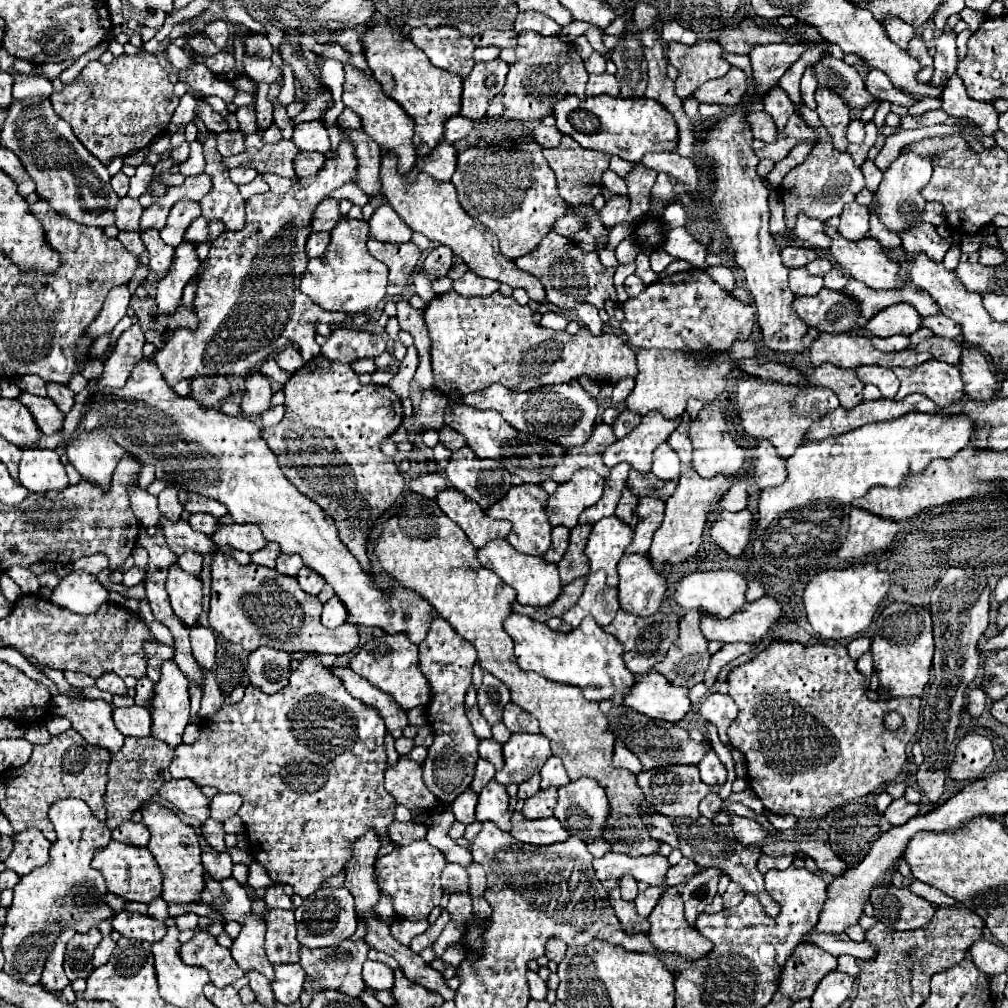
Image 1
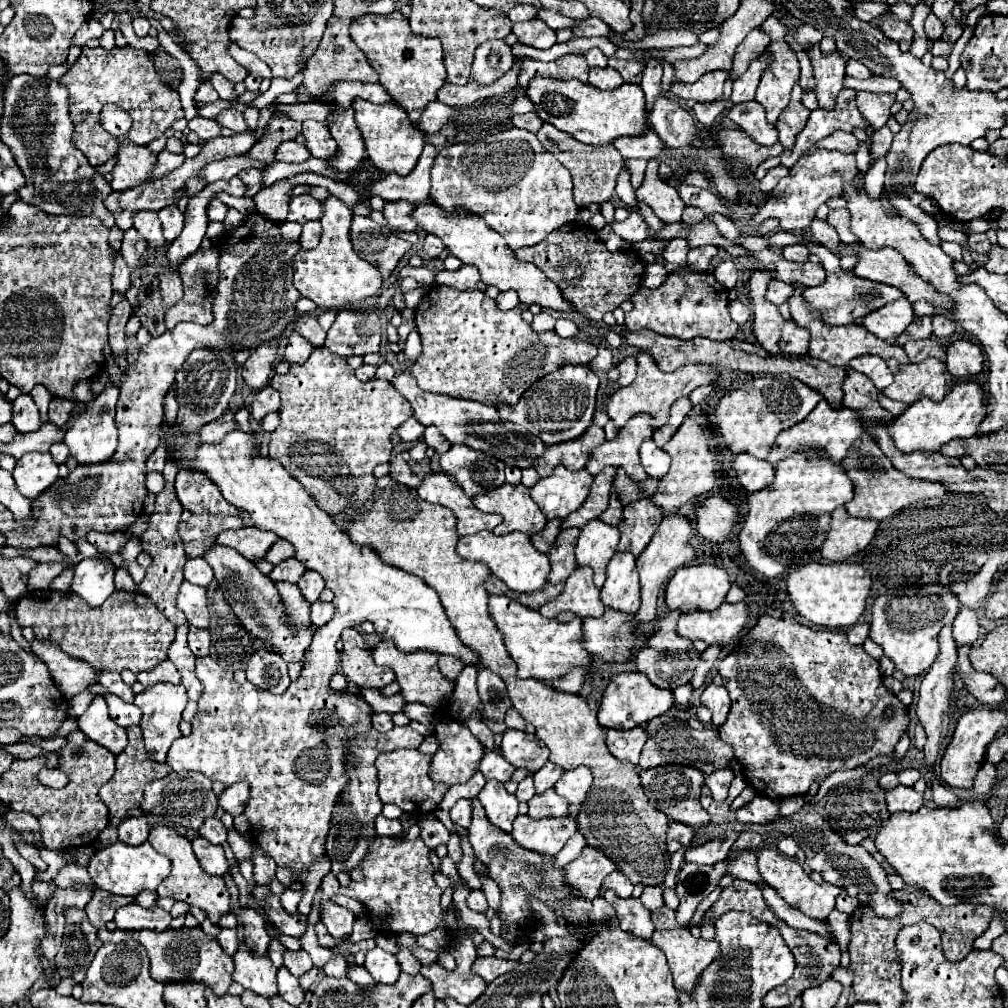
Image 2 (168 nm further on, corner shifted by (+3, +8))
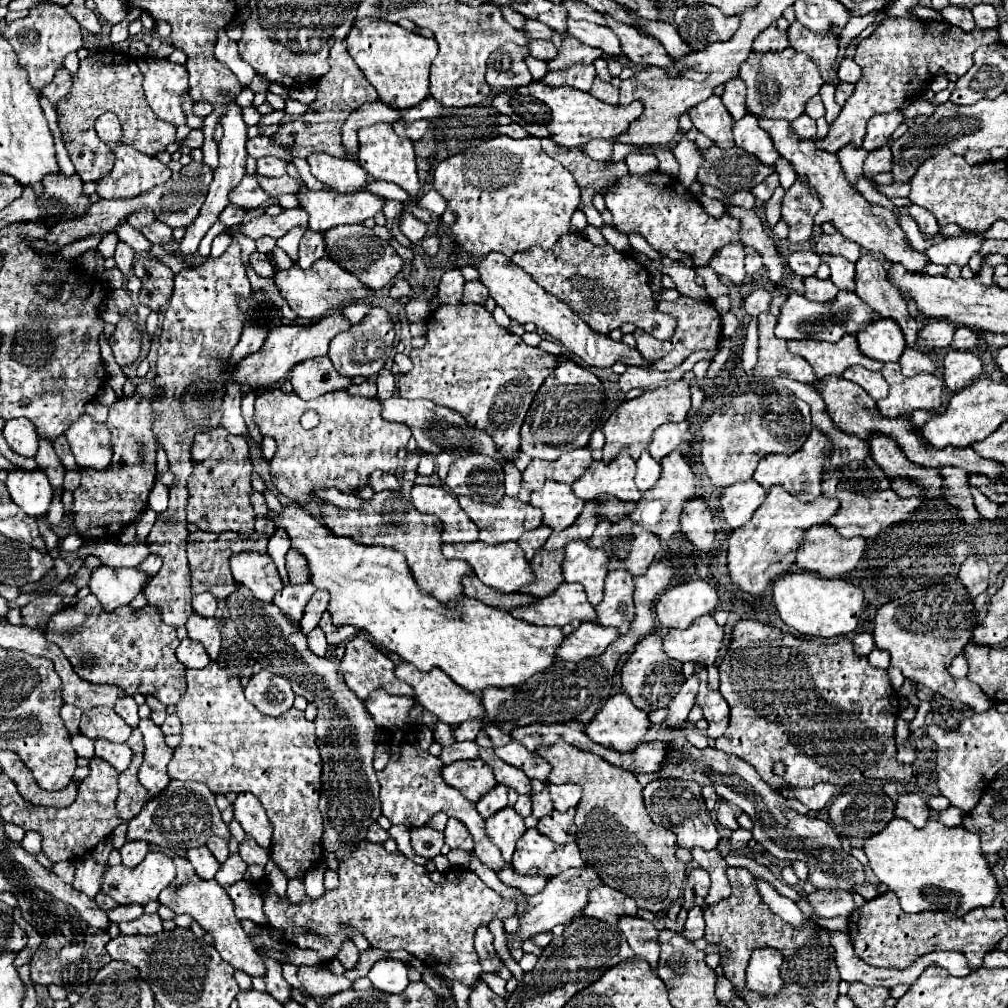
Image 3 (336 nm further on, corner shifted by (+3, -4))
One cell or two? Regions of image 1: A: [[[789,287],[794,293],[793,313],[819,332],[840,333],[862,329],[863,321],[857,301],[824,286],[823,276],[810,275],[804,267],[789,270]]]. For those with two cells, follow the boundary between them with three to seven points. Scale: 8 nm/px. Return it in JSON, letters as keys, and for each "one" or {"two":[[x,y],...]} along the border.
{"A":{"two":[[824,286],[816,294],[795,296]]}}

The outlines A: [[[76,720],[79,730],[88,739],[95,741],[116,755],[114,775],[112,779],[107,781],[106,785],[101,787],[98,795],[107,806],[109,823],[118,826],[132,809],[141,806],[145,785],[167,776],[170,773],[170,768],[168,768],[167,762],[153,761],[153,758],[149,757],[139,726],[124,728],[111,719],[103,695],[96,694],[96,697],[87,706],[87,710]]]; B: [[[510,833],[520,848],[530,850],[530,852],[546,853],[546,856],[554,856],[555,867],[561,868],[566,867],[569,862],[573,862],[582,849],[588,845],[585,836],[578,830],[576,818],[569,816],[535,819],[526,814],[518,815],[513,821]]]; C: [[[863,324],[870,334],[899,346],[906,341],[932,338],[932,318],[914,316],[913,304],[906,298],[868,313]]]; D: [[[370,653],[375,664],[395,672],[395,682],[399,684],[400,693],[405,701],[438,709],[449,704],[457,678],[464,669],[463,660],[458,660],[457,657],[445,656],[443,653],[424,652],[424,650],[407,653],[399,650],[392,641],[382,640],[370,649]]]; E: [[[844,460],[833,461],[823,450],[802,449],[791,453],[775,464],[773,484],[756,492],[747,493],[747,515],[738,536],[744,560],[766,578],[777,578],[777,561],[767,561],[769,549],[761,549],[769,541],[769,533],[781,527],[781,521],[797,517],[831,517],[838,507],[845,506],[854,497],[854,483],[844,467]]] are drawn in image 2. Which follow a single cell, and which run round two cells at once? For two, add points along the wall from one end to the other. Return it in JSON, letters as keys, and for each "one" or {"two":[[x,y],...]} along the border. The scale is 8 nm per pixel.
{"A":{"two":[[126,728],[126,745],[116,756]]},"B":{"two":[[577,829],[564,843],[563,848],[553,855]]},"C":{"two":[[914,316],[896,338],[896,343]]},"D":{"two":[[438,654],[437,665],[439,671],[454,684]]},"E":"one"}

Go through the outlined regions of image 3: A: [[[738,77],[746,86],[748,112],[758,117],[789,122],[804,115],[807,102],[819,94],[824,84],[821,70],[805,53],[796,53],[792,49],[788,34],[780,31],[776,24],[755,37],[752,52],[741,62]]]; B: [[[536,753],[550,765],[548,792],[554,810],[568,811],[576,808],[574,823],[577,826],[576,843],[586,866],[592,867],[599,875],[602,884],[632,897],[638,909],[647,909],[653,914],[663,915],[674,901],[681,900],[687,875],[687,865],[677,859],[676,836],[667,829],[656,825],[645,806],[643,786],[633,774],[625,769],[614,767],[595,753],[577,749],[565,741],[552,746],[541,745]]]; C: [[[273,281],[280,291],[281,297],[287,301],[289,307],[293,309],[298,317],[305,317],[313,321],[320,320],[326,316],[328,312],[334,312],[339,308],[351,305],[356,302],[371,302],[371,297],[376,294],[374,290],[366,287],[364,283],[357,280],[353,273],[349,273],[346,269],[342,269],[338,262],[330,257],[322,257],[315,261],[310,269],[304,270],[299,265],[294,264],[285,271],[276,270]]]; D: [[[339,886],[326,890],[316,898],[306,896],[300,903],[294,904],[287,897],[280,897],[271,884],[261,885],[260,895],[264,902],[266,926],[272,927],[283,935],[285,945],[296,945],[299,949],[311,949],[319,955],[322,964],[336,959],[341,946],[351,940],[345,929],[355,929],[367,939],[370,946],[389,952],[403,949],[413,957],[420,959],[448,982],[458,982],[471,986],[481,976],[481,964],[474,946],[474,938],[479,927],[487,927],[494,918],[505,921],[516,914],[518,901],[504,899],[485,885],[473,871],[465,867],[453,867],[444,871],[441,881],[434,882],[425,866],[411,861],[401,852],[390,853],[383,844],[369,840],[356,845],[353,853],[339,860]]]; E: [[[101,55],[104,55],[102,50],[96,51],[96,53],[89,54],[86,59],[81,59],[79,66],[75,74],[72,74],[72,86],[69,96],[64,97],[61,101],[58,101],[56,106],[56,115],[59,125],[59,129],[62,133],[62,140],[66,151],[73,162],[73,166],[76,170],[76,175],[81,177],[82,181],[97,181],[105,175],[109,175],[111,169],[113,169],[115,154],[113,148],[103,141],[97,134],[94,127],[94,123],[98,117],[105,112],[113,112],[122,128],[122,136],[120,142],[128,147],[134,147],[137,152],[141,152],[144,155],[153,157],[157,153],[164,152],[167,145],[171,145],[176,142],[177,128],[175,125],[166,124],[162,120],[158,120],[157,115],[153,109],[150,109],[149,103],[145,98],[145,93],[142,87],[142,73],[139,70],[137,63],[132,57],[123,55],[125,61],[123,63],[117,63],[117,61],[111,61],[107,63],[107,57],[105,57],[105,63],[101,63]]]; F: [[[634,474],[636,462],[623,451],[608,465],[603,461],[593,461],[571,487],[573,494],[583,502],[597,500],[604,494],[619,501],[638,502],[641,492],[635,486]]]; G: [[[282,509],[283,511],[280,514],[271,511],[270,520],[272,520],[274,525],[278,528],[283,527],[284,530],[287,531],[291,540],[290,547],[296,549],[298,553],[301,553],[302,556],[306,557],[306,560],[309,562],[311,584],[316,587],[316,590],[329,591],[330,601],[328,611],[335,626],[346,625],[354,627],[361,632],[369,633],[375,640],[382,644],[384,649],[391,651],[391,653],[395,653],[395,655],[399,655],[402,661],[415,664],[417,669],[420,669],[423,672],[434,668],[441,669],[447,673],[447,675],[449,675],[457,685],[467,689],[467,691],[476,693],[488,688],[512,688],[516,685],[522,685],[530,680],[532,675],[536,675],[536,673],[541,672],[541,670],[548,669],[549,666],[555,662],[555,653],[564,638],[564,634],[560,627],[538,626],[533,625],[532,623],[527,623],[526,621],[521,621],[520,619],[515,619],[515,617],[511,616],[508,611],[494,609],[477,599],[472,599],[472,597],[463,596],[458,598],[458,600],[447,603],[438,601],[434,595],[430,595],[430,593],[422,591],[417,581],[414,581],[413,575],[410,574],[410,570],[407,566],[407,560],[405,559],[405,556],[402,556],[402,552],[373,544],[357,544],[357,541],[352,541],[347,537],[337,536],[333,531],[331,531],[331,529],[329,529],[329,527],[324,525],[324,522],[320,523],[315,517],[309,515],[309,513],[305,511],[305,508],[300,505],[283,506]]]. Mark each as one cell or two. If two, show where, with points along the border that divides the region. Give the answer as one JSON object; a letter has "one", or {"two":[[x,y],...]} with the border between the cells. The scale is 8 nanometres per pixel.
{"A":{"two":[[789,46],[779,51],[752,52]]},"B":{"two":[[548,784],[576,783],[581,790],[580,798],[575,805],[576,807]]},"C":"one","D":"one","E":"one","F":"one","G":"one"}

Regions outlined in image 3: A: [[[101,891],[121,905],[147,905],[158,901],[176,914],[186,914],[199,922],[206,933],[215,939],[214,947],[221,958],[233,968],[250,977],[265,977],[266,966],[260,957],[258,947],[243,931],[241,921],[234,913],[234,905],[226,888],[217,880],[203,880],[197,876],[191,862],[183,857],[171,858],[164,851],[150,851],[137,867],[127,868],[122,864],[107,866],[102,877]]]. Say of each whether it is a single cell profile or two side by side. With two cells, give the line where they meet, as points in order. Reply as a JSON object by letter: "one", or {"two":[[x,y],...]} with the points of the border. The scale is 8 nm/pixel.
{"A":{"two":[[173,858],[175,875],[159,894],[158,900]]}}

